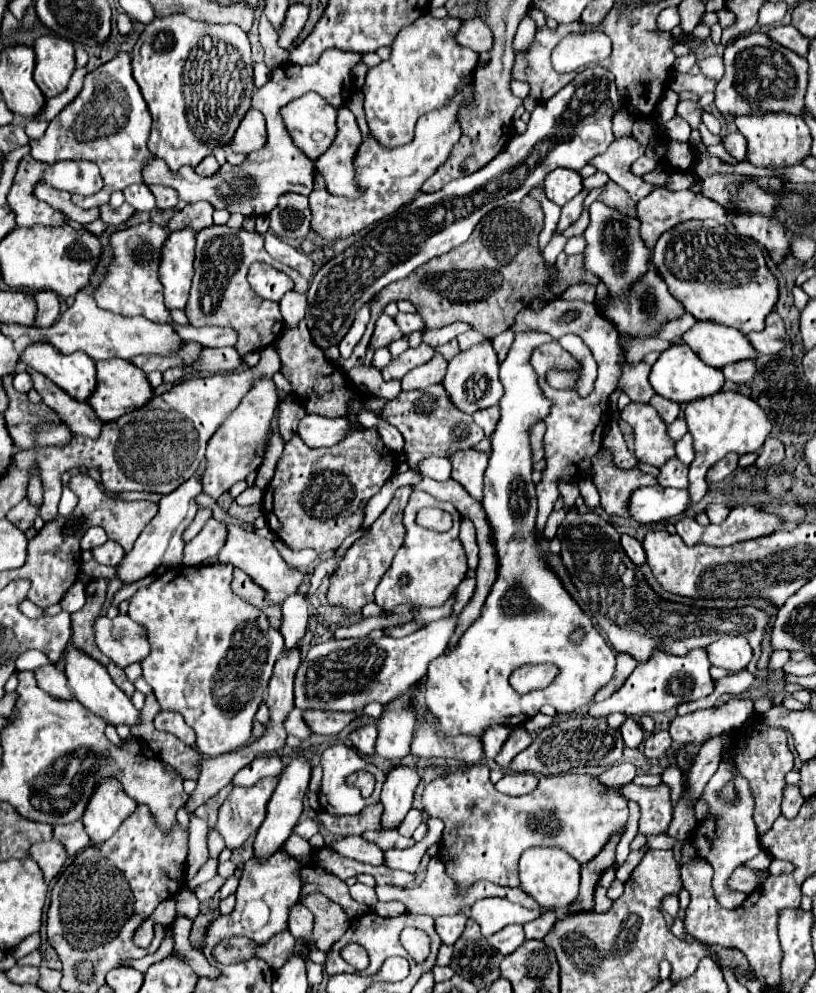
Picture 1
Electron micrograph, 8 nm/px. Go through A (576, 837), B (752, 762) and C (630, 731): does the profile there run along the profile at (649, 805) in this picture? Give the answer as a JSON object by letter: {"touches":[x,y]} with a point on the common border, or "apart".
{"A":{"touches":[623,794]},"B":"apart","C":"apart"}

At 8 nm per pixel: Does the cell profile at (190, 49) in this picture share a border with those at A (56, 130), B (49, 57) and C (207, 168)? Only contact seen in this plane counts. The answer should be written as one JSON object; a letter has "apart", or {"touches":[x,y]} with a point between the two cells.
{"A":{"touches":[144,102]},"B":"apart","C":{"touches":[202,159]}}

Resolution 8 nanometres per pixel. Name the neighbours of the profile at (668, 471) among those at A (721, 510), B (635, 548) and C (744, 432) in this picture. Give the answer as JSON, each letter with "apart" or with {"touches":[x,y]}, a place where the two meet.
{"A":"apart","B":"apart","C":{"touches":[687,477]}}

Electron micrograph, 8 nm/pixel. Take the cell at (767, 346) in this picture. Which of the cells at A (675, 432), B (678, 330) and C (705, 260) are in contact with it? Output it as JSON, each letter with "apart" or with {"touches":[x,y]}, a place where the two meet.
{"A":"apart","B":"apart","C":{"touches":[764,325]}}

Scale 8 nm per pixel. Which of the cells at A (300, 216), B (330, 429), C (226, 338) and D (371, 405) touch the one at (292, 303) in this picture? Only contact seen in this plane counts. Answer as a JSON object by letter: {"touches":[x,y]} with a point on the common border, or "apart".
{"A":"apart","B":"apart","C":"apart","D":{"touches":[296,323]}}

